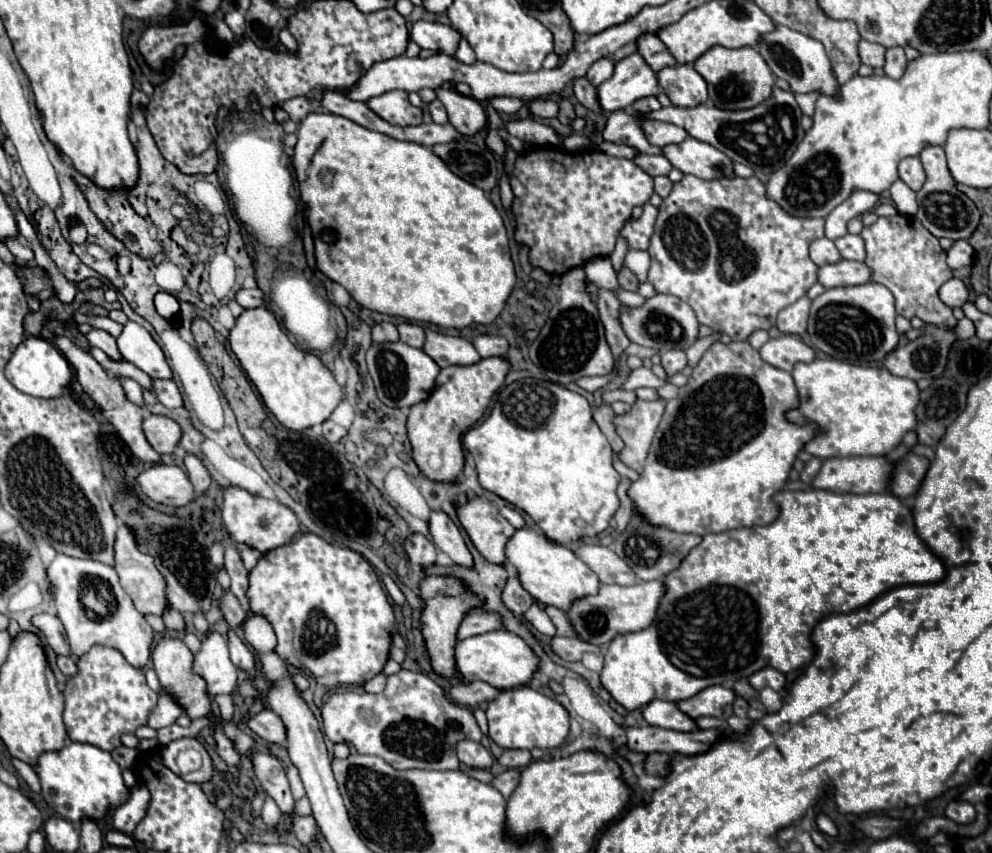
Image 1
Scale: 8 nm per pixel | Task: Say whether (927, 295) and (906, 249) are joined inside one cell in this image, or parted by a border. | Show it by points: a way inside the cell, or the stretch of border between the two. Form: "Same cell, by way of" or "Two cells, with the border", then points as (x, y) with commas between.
Same cell, by way of (926, 292)

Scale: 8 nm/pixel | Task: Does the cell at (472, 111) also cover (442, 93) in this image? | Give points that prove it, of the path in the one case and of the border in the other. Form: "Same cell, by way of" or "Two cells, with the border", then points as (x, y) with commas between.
Same cell, by way of (472, 109)

